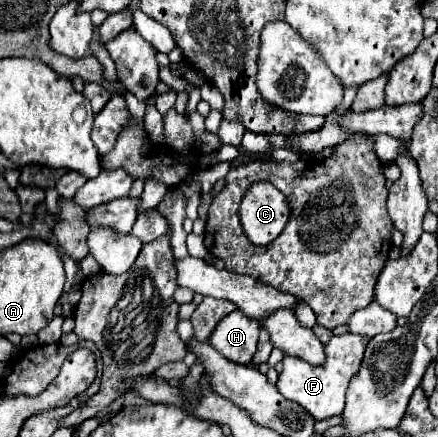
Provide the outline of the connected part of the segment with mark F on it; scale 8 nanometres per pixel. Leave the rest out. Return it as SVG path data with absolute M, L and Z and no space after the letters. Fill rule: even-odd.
M341 334L341 336L333 336L327 344L325 344L325 364L321 366L311 366L307 362L303 362L301 358L283 358L283 372L279 374L279 382L277 382L277 390L301 404L315 420L325 420L331 416L341 416L343 408L345 408L345 392L347 386L351 382L351 378L355 376L355 372L359 372L361 368L361 360L363 360L363 352L367 346L369 338L363 334Z

